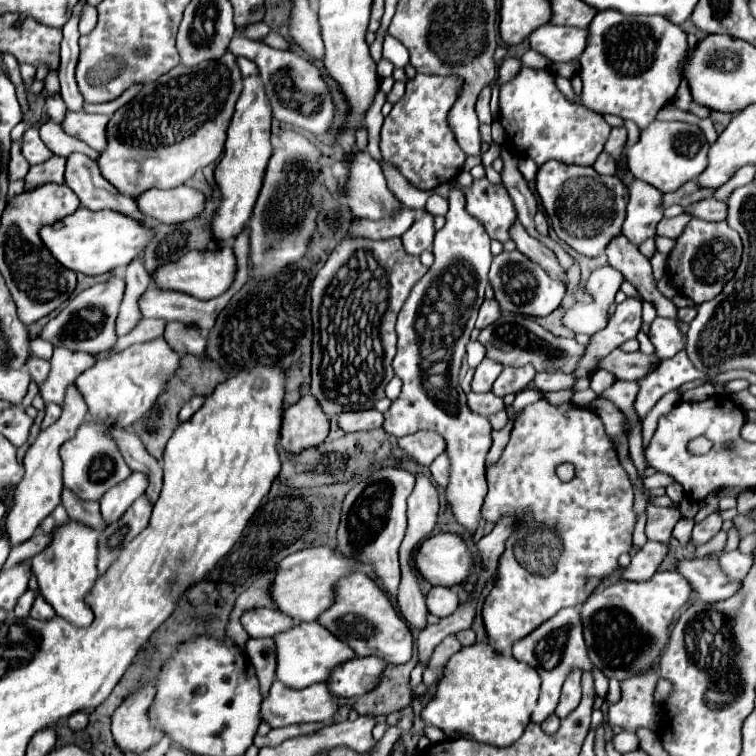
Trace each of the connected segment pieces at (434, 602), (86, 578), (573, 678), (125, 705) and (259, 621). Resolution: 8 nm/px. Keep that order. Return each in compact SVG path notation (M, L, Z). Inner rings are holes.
M432 587L426 595L428 611L436 617L448 617L452 611L456 611L456 605L460 605L458 595L450 587Z
M64 523L58 525L52 531L52 541L48 547L32 557L32 571L38 579L38 589L40 595L54 607L56 615L62 619L74 623L74 625L90 625L94 615L88 609L84 597L92 589L98 569L96 569L96 559L98 559L98 531L92 531L92 527L84 527L84 523Z
M572 671L568 675L564 687L562 687L562 697L560 697L560 703L558 703L556 711L554 711L560 719L568 717L578 707L578 703L580 703L580 695L582 695L580 675L582 675L582 671Z
M144 685L126 697L114 711L112 735L122 753L142 755L162 739L160 731L156 731L148 719L148 707L152 705L154 695L154 685Z
M248 609L240 623L250 637L274 637L292 627L292 619L274 609Z

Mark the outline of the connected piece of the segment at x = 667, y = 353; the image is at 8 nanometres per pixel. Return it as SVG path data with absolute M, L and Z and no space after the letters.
M656 317L650 325L650 341L656 349L658 359L668 359L674 357L682 347L684 347L684 337L672 319L662 319Z

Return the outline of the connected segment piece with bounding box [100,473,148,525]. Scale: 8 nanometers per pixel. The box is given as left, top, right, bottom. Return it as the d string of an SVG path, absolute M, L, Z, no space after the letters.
M134 473L120 485L108 489L104 497L100 499L100 513L106 519L106 525L120 519L120 515L130 507L132 501L136 501L148 487L148 479L144 473Z

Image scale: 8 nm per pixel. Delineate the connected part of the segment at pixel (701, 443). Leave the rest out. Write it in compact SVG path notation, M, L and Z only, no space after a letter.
M698 437L688 443L688 450L694 455L706 454L712 448L712 443L705 437Z

